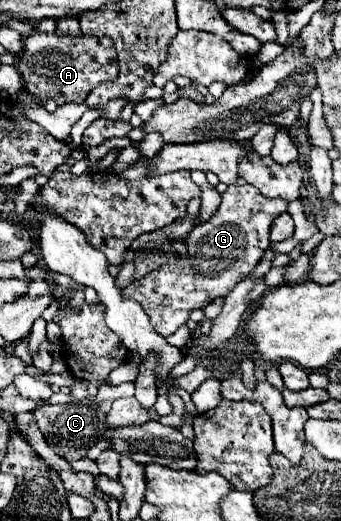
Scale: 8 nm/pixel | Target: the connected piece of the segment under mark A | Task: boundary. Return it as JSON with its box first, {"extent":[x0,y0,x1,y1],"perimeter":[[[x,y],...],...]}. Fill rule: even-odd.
{"extent":[18,33,118,105],"perimeter":[[[34,33],[24,41],[18,71],[24,79],[24,91],[40,99],[40,103],[50,97],[56,99],[58,105],[84,103],[86,95],[94,87],[118,77],[118,59],[114,43],[108,37],[62,37],[56,33]]]}

